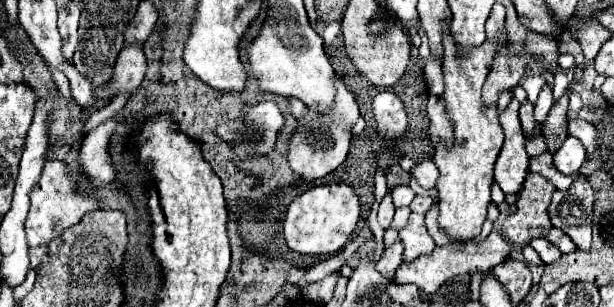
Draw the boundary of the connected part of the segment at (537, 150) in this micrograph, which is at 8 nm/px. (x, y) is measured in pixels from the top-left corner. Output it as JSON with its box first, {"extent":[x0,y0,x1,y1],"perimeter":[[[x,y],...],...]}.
{"extent":[526,126,546,156],"perimeter":[[[540,126],[540,134],[536,134],[536,138],[526,138],[526,152],[530,156],[540,156],[546,152],[546,138],[542,134],[542,126]]]}

